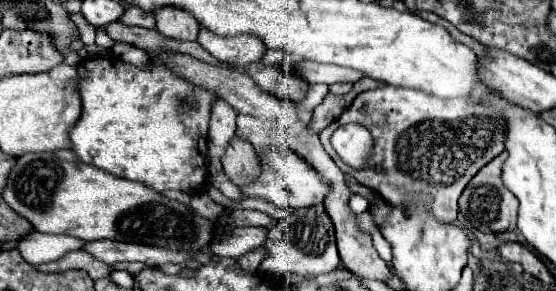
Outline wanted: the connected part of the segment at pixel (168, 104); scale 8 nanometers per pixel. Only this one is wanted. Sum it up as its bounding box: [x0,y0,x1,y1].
[69,55,213,191]

